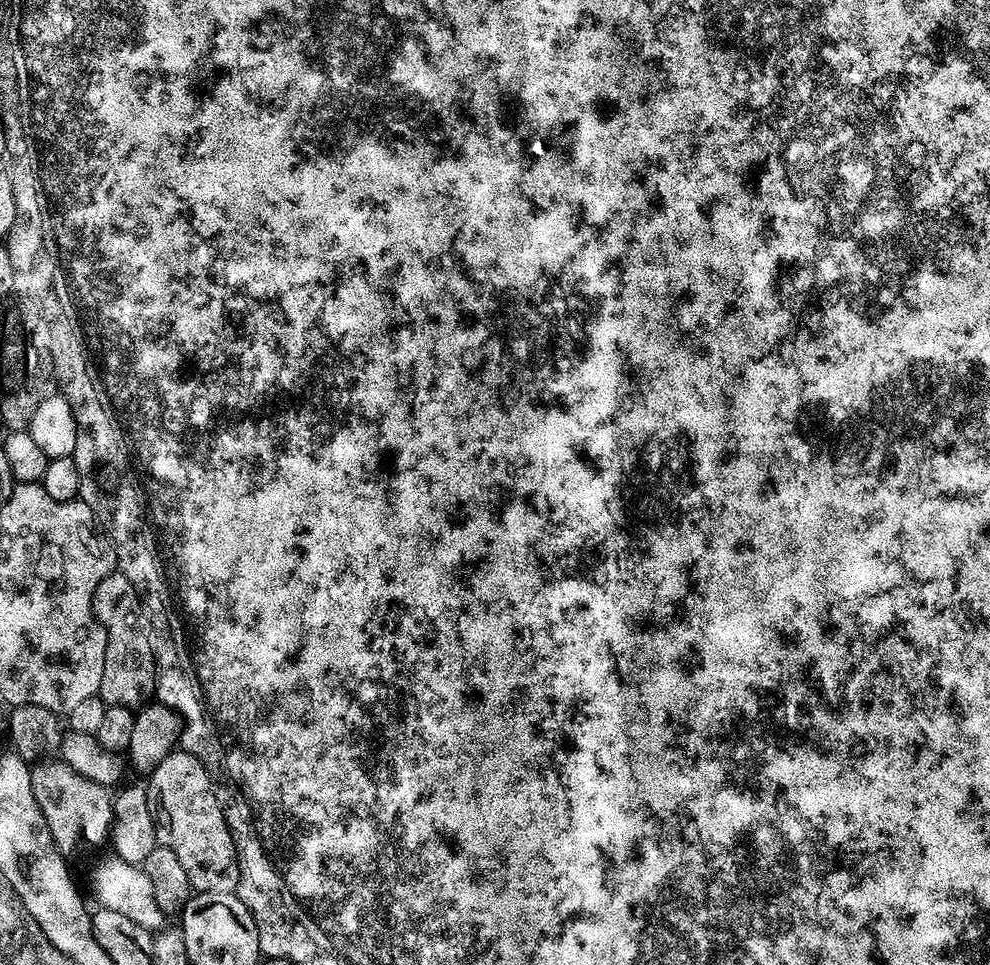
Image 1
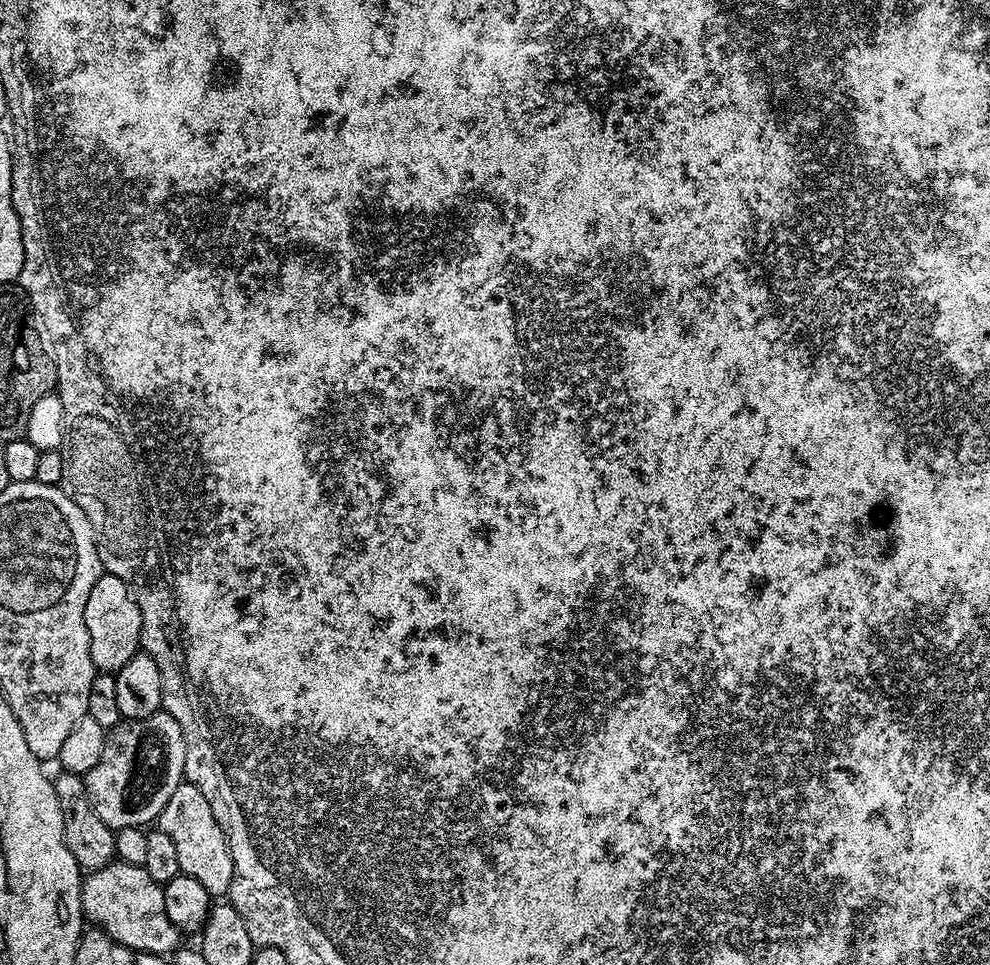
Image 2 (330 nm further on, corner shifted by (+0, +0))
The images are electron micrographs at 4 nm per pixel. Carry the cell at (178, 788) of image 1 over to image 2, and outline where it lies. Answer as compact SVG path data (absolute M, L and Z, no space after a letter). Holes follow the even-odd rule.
M187 782L178 785L160 811L158 828L174 841L183 875L197 880L213 898L224 898L231 893L232 882L237 879L234 858L222 826L218 826L214 810L210 810L210 802L206 802L206 794L198 786Z

